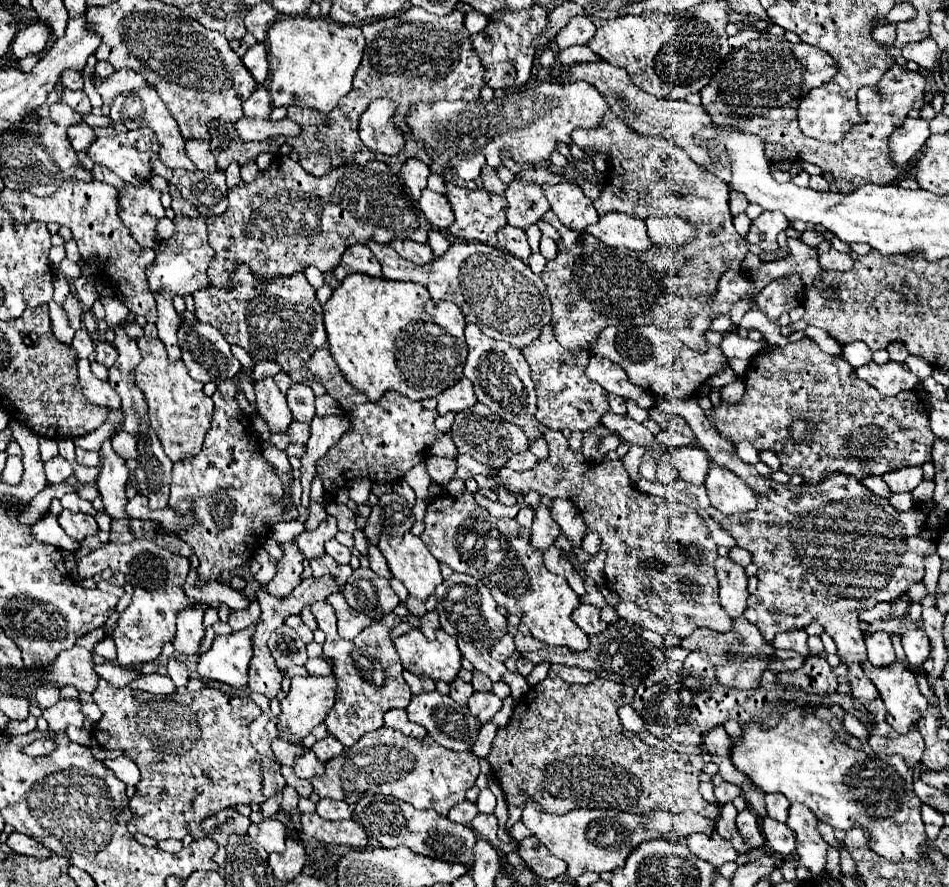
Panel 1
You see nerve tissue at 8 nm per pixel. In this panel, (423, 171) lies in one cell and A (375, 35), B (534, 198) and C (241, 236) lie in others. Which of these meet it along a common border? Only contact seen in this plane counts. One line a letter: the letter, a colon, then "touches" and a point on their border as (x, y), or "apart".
A: touches (416, 158)
B: apart
C: touches (406, 187)

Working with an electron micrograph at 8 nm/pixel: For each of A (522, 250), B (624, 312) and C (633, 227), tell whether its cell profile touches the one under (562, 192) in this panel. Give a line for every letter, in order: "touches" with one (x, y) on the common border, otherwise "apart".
A: apart
B: touches (564, 224)
C: touches (591, 224)

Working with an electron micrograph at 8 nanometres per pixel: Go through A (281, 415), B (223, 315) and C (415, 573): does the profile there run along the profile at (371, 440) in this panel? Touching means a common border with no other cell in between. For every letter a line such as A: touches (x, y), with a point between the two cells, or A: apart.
A: apart
B: touches (307, 360)
C: apart

